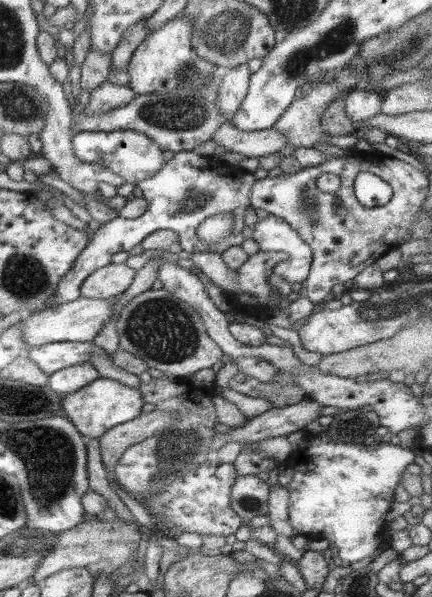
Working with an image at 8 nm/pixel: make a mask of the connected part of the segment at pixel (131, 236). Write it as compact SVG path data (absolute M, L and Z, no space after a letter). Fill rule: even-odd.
M191 151L174 153L172 160L167 160L161 165L156 174L135 184L140 188L147 203L146 211L134 219L116 216L93 231L87 245L80 251L66 274L56 283L53 295L49 301L46 300L47 303L43 309L78 298L82 280L93 270L108 264L109 255L114 255L120 250L129 251L130 248L141 244L142 239L151 232L160 229L176 232L181 250L190 253L208 250L221 255L231 246L242 244L244 236L240 232L244 228L244 210L250 207L251 186L254 181L252 173L222 162L218 157L198 156ZM218 213L232 214L232 232L218 242L210 244L196 238L195 230L198 224L204 218Z

